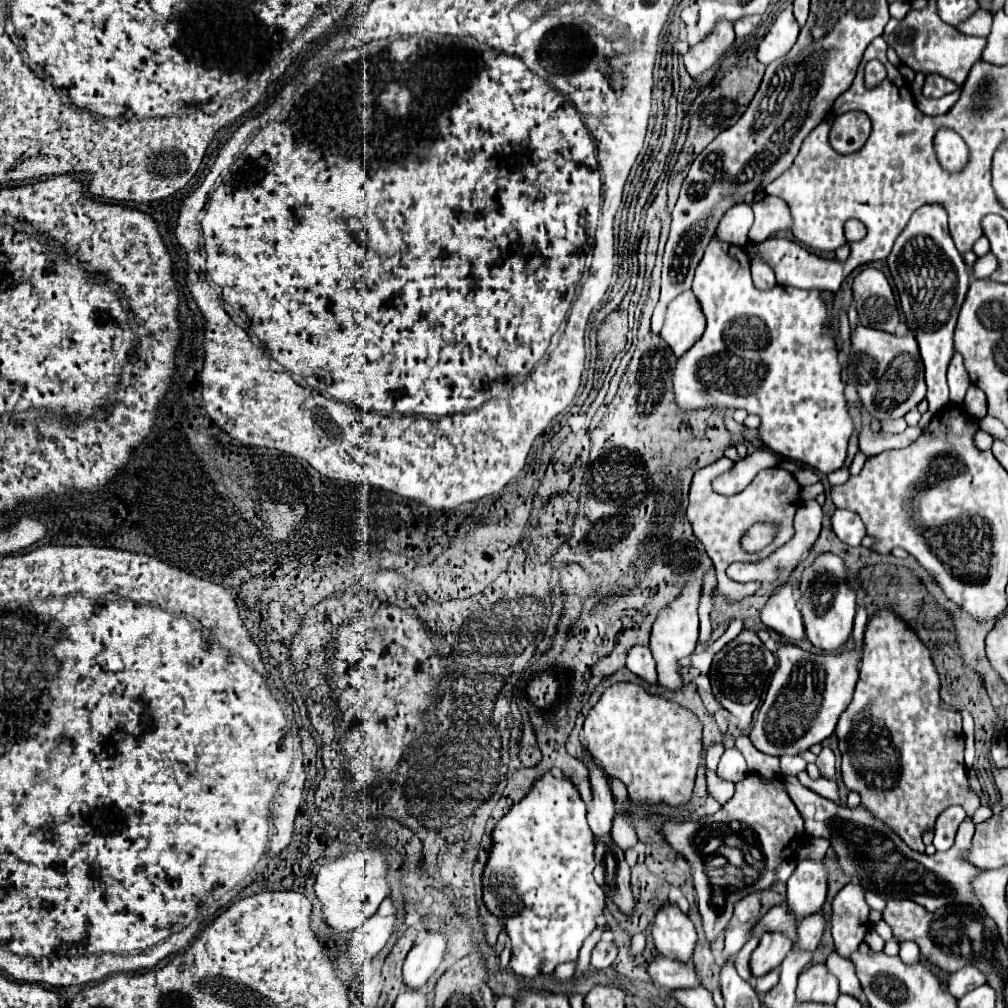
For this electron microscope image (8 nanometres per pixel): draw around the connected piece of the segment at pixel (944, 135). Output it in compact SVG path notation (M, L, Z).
M942 127L936 133L934 149L936 149L940 165L948 173L960 173L966 167L968 159L970 159L970 151L968 151L964 139L948 127Z

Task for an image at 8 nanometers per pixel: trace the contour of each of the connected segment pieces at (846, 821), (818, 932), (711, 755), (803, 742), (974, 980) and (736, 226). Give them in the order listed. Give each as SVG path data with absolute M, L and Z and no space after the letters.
M784 777L784 787L806 823L806 833L812 837L828 837L838 853L842 871L862 883L864 889L886 899L912 899L928 911L948 905L970 905L976 907L976 911L984 911L972 889L972 879L980 873L980 869L972 867L966 859L966 851L972 847L974 835L974 823L970 819L964 819L960 824L950 851L926 855L912 851L896 833L874 819L864 807L848 809L846 805L836 805L834 801L802 787L796 777Z
M818 911L816 915L804 917L798 927L798 941L794 943L794 949L814 951L824 935L824 929L826 929L826 919L824 919L822 911Z
M712 745L706 753L706 765L710 771L716 771L718 769L718 761L720 761L720 755L722 755L724 747L722 745Z
M780 645L776 655L778 669L772 675L766 701L762 703L748 737L762 753L776 757L800 755L834 733L840 713L852 701L858 681L858 657L850 649L816 657L816 653L806 653L794 645Z
M962 967L958 971L954 971L950 977L948 977L948 991L952 991L952 995L956 999L960 999L962 995L966 995L968 991L984 985L986 979L984 979L984 973L976 967Z
M736 205L724 213L716 235L722 241L744 247L748 241L748 231L752 227L752 221L754 221L752 207L750 205Z

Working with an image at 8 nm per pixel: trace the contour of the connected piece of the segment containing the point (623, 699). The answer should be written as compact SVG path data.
M636 683L610 685L584 721L584 743L588 751L610 777L616 777L626 785L628 795L638 805L644 801L648 803L666 801L668 805L684 805L690 799L696 769L700 763L700 737L702 725L688 709L662 697L648 695L644 687Z

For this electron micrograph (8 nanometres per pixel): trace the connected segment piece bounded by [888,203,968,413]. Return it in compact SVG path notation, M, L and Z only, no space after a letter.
M928 203L914 211L908 225L898 235L892 253L888 255L888 267L900 295L906 325L920 347L920 357L926 371L926 399L930 403L930 411L938 413L950 403L946 371L954 357L952 335L958 311L968 291L966 263L948 233L948 213L944 205Z

